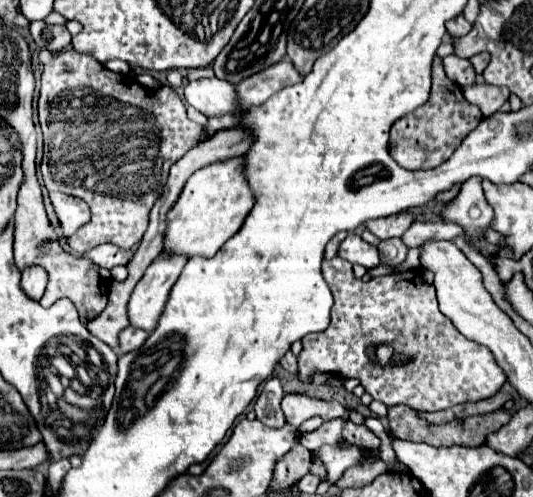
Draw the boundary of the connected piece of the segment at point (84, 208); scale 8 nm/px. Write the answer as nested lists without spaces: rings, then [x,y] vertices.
[[[49,192],[49,198],[55,206],[55,212],[63,226],[63,234],[67,238],[73,236],[81,226],[85,226],[85,222],[89,222],[91,210],[83,200],[73,198],[69,194],[61,194],[61,192]]]

